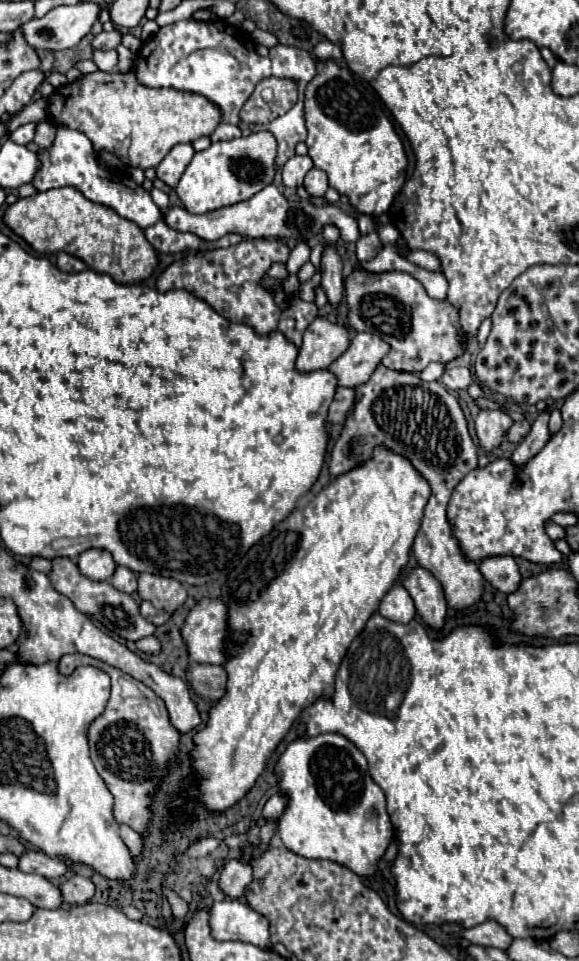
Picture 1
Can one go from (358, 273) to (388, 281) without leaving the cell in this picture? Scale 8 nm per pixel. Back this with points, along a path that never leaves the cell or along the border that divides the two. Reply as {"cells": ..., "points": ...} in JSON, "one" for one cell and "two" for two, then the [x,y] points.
{"cells":"one","points":[[370,287]]}

